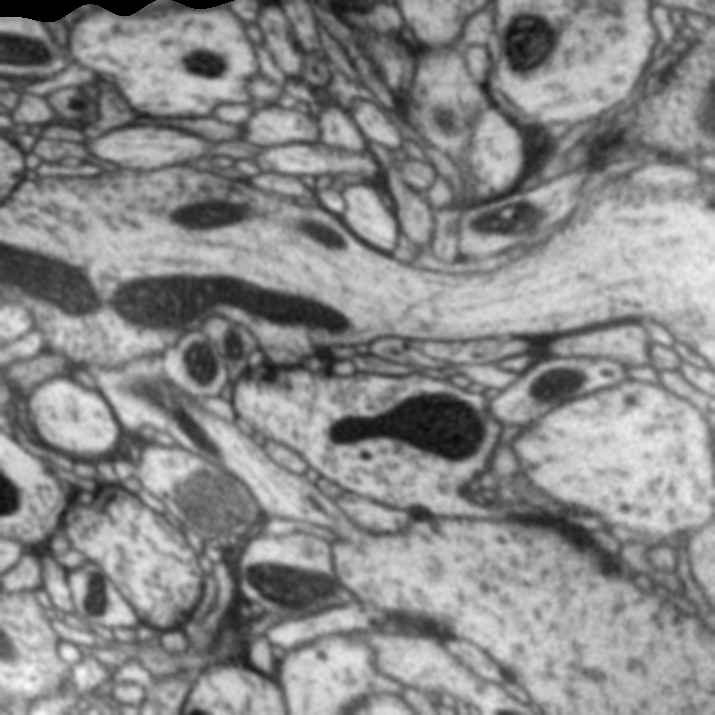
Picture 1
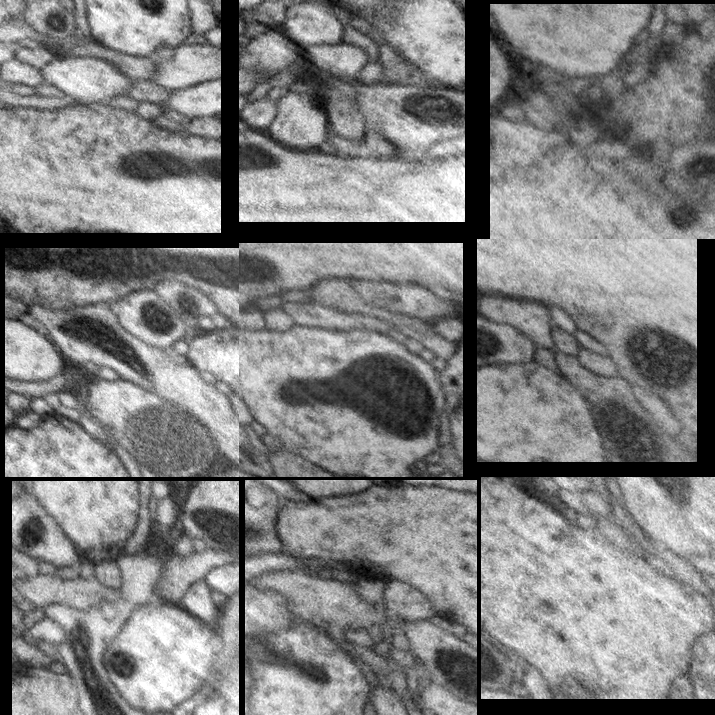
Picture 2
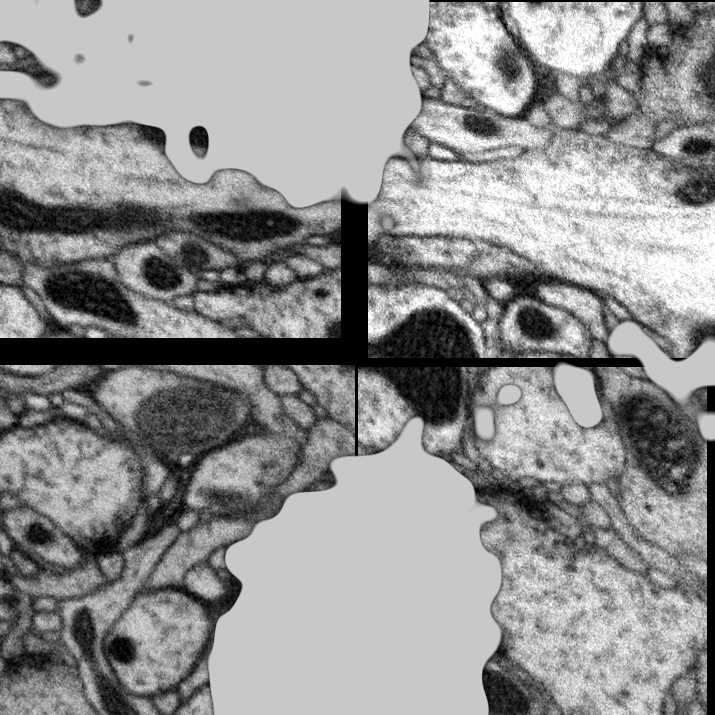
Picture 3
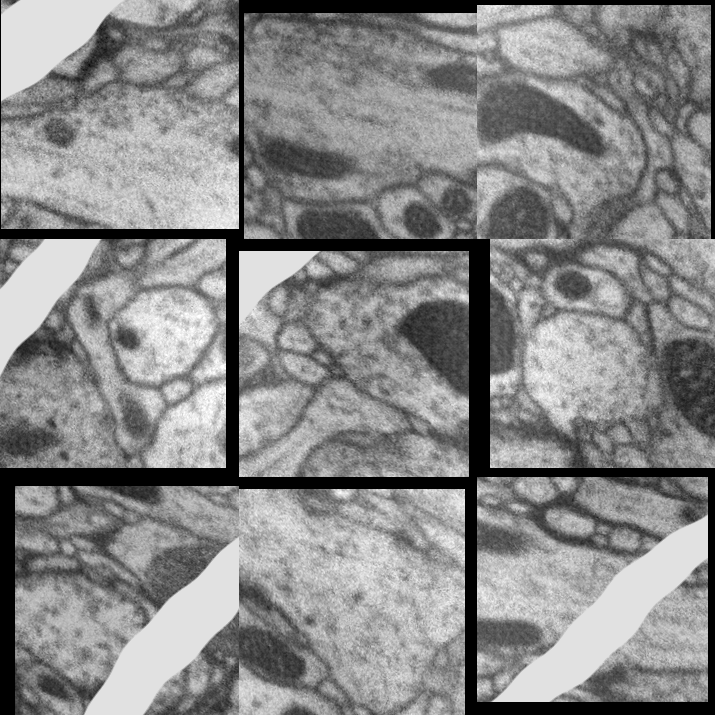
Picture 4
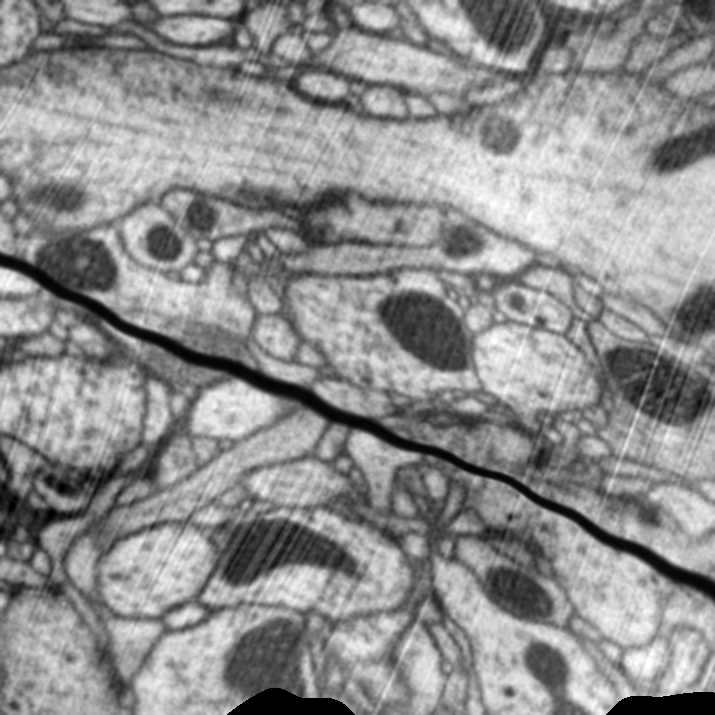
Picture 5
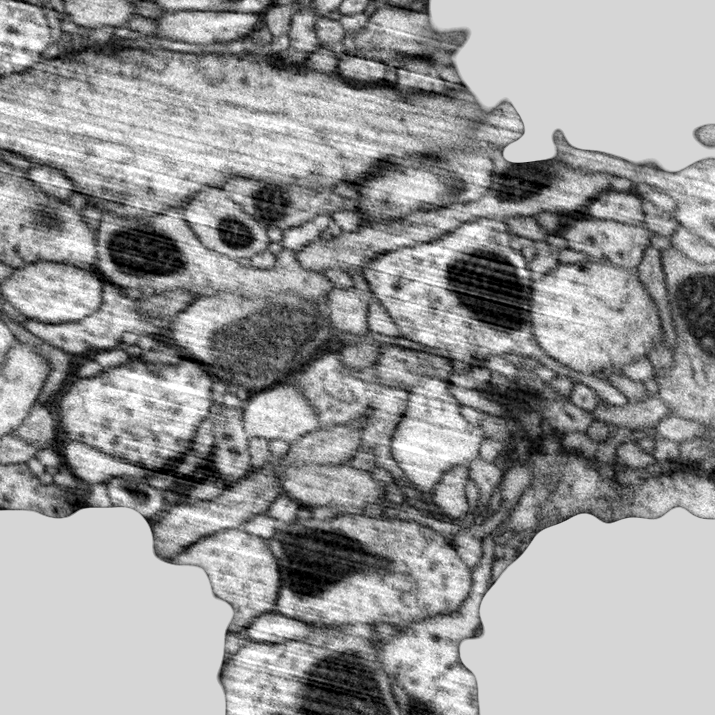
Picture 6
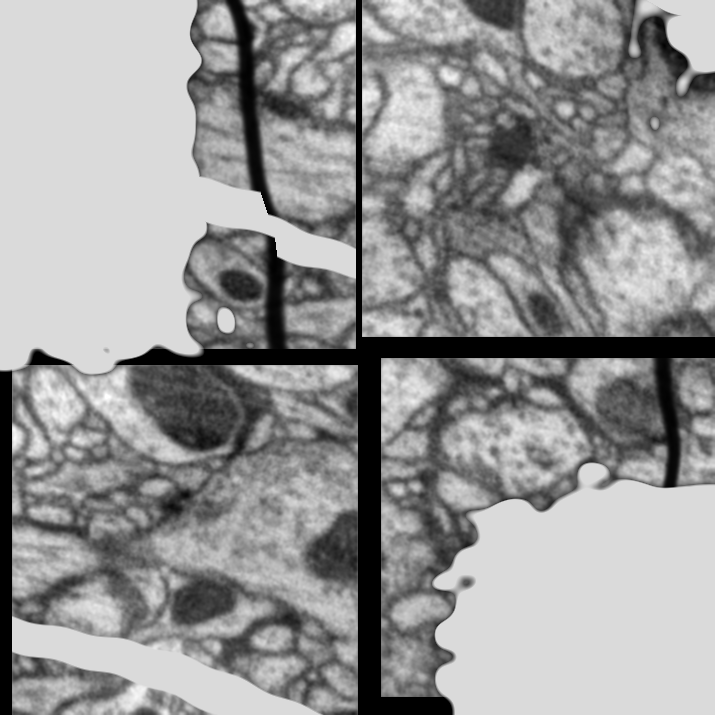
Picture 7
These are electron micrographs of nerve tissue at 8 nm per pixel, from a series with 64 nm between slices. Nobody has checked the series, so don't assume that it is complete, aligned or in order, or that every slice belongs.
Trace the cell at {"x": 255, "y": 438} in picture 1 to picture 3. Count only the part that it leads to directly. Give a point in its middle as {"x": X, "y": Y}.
{"x": 277, "y": 377}

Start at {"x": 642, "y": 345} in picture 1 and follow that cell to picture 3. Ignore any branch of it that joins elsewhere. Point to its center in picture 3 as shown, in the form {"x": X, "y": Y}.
{"x": 581, "y": 303}

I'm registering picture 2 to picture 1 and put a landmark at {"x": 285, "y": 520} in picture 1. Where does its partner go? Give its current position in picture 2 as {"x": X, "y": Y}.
{"x": 234, "y": 471}

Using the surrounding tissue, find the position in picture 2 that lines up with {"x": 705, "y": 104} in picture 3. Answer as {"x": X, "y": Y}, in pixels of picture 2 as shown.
{"x": 714, "y": 111}

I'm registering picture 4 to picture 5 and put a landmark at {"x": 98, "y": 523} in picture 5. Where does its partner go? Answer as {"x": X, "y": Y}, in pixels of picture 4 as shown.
{"x": 105, "y": 278}

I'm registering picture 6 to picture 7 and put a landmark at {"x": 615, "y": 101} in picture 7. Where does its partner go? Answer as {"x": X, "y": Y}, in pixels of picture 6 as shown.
{"x": 642, "y": 378}

